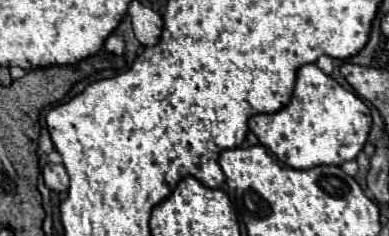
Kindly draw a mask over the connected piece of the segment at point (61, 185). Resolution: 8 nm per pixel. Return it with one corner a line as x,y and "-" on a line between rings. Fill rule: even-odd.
51,163
45,165
43,167
43,179
51,191
57,191
57,193
69,191
69,175
67,175
63,165
51,165

